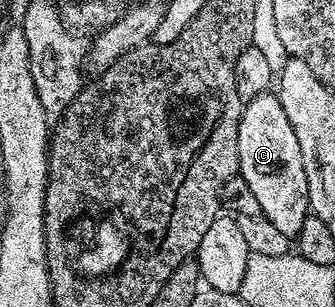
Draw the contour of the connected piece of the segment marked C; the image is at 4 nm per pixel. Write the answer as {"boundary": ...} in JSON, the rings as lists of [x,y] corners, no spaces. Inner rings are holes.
{"boundary":[[[268,93],[246,100],[243,116],[239,122],[237,149],[239,150],[239,175],[257,197],[260,215],[273,221],[273,226],[280,233],[285,233],[289,237],[298,235],[311,209],[309,181],[305,181],[305,161],[301,161],[301,145],[297,145],[297,133],[293,133],[293,125],[289,125],[289,117],[285,117],[285,109],[281,109],[278,94]]]}

